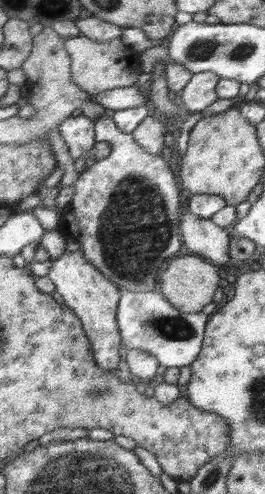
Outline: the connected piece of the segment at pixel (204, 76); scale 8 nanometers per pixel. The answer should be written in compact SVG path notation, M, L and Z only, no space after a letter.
M213 72L193 74L187 86L179 93L187 115L194 112L203 112L218 99L217 86L221 78Z

